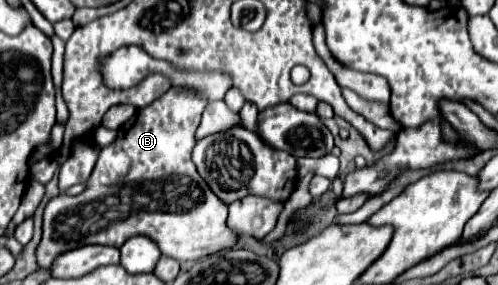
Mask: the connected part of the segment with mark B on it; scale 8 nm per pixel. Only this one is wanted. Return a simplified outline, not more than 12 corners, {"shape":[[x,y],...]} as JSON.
{"shape":[[171,87],[43,213],[37,265],[151,237],[197,261],[235,247],[191,161],[207,99]]}

